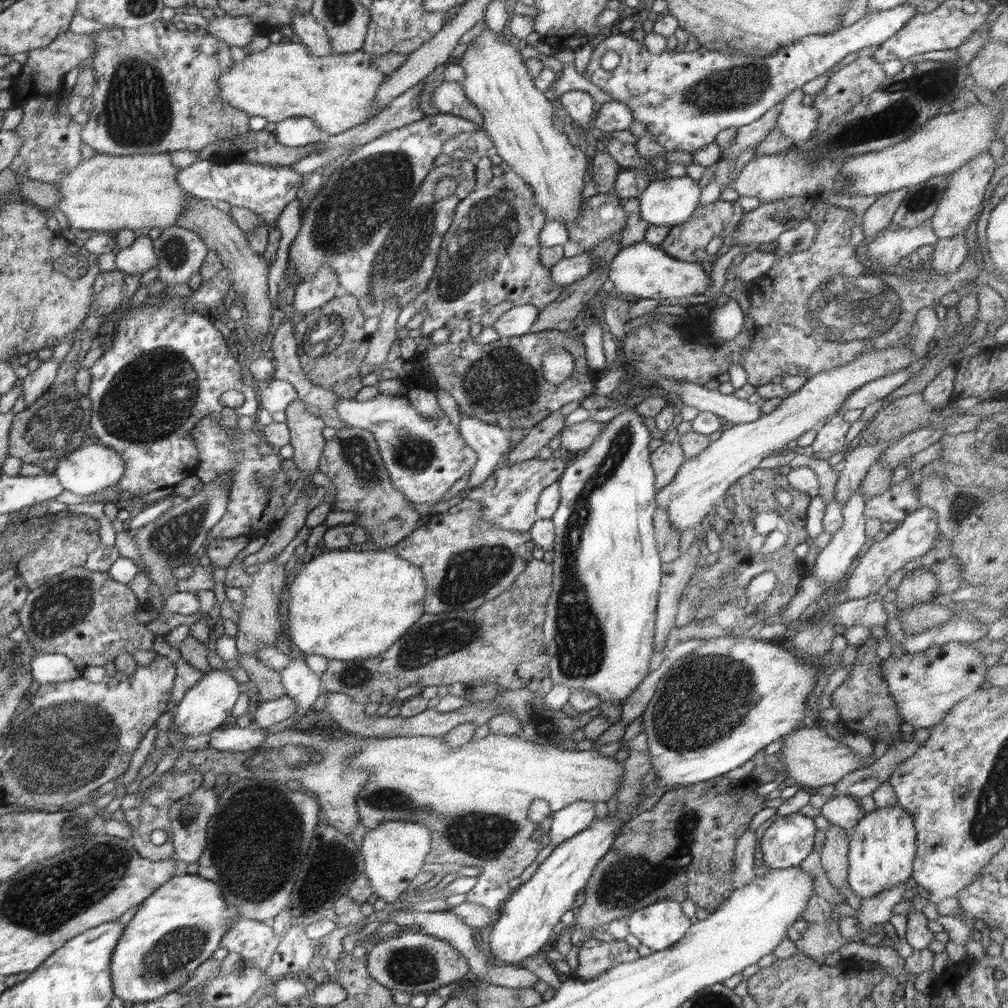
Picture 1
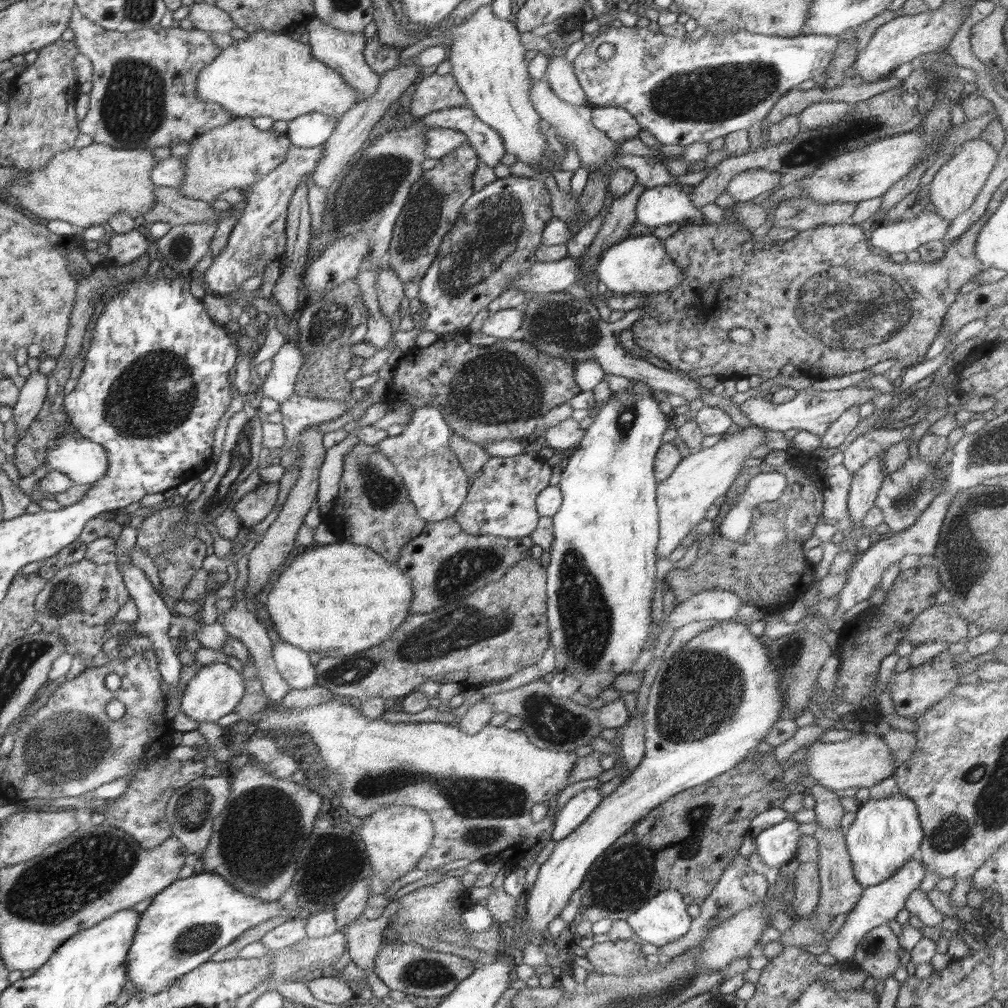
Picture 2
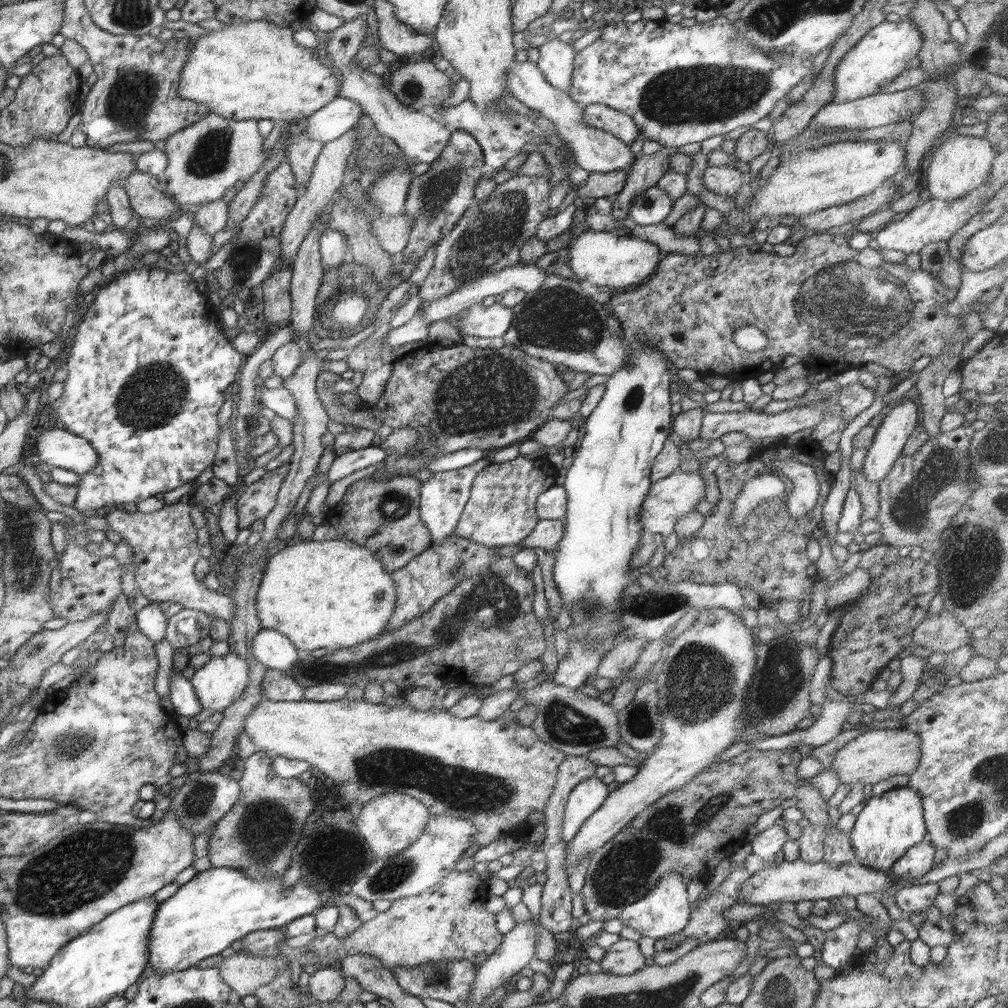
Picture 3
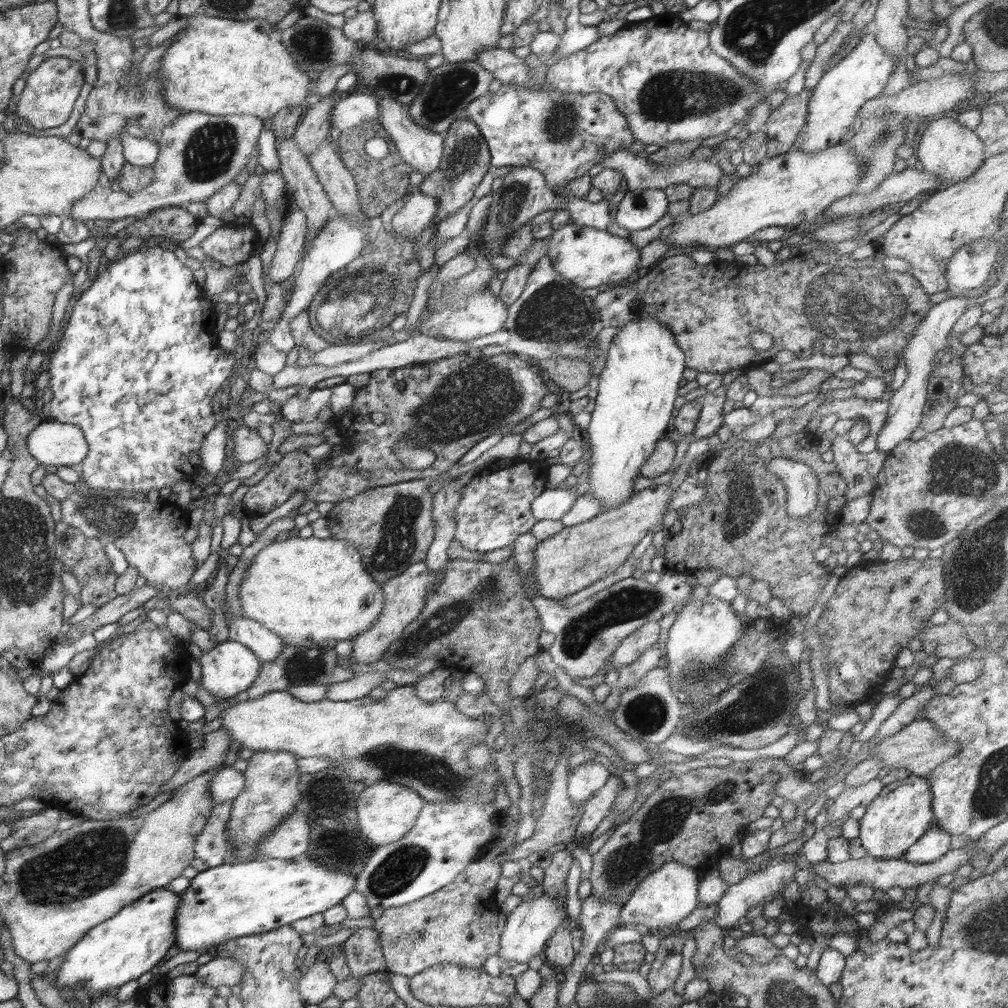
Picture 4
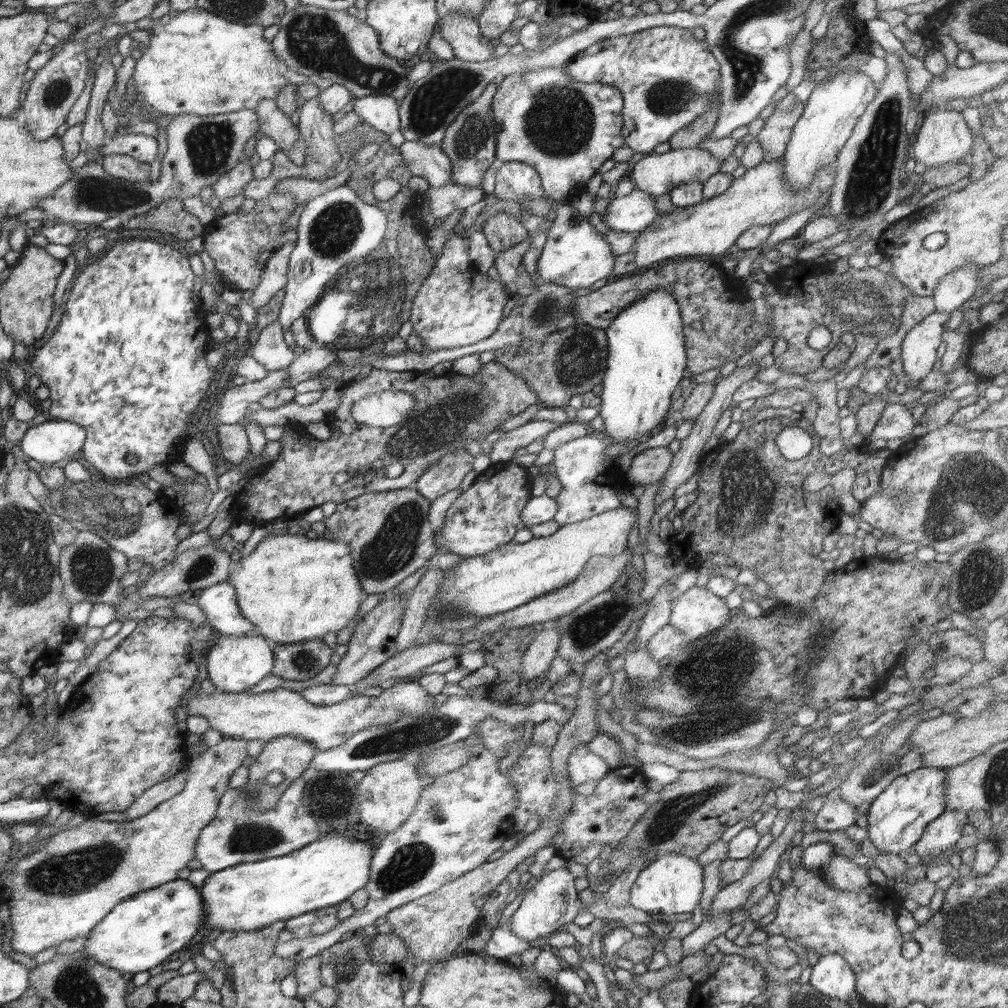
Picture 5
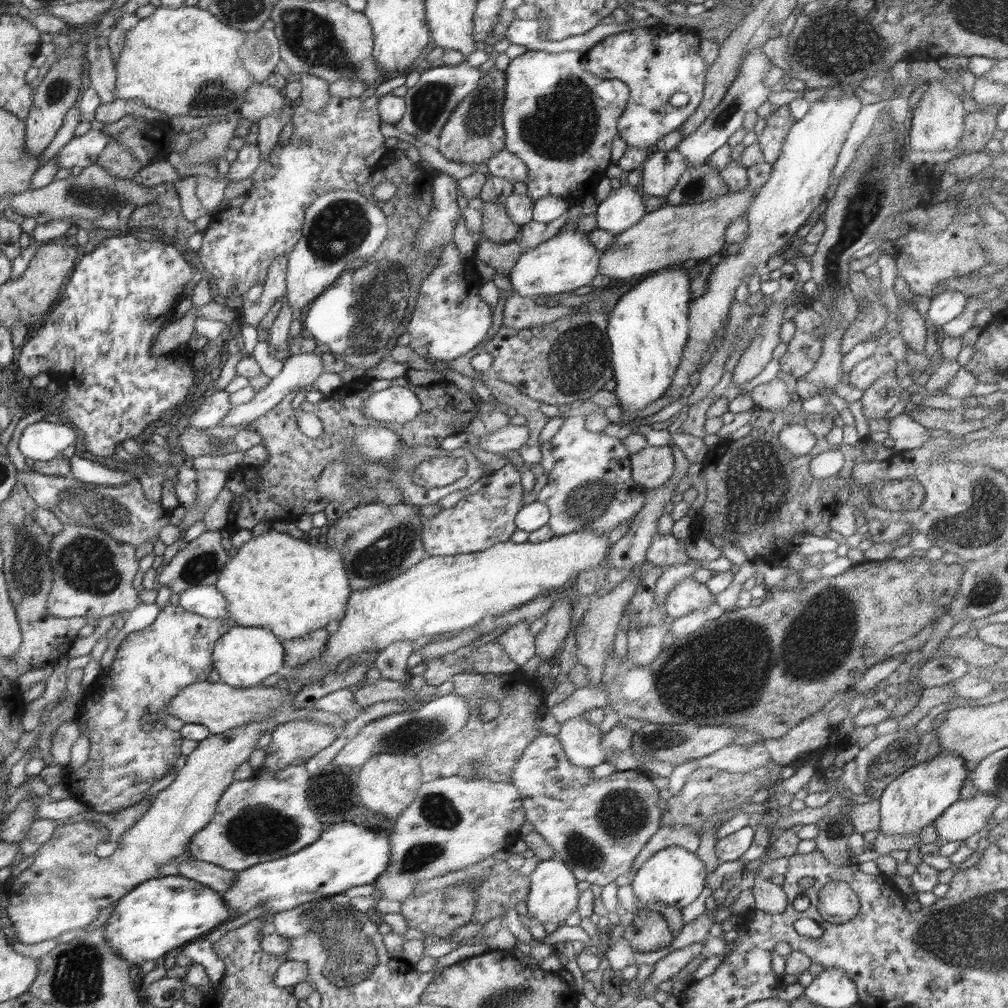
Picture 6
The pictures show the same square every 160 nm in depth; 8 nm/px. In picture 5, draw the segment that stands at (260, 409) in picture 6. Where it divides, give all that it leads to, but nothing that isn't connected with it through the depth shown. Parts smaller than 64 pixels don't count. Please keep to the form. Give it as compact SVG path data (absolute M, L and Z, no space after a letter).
M312 345L303 354L297 356L294 362L286 368L289 372L289 386L310 380L312 375L324 371L333 362L337 361L336 352L328 347Z

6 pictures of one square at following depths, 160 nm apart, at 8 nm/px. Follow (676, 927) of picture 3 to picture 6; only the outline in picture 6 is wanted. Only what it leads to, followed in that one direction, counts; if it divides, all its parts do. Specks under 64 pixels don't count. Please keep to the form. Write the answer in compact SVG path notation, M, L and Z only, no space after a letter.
M669 846L659 850L644 862L635 874L631 885L641 907L664 904L683 909L700 896L700 892L706 886L707 876L707 868L696 853L681 846Z

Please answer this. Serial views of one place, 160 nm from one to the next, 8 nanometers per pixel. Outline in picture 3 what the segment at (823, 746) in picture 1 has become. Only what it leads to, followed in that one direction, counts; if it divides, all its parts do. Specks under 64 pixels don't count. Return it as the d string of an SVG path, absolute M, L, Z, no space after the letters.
M907 728L900 729L868 729L857 738L848 741L834 754L830 769L836 771L840 783L876 785L886 778L894 779L900 774L911 775L918 766L920 758L919 736Z

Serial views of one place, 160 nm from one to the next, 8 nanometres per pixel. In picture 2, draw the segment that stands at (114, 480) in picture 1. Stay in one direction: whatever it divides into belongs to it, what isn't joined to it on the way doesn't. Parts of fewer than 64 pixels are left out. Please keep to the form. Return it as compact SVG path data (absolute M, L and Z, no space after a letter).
M82 436L58 440L48 454L48 469L62 472L78 485L94 486L109 472L108 451Z

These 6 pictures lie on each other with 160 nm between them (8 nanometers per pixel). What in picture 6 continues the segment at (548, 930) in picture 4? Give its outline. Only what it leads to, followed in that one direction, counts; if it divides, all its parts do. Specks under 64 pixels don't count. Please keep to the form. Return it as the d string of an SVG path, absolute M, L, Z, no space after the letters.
M560 859L540 860L536 869L529 875L530 890L527 896L526 906L529 916L542 926L553 927L565 921L578 906L578 894L576 887L578 882L572 869L566 866Z

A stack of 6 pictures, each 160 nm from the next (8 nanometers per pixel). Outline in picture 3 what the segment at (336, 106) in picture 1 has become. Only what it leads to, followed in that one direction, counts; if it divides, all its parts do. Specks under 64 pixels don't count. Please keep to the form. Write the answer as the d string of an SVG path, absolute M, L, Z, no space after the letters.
M263 21L226 25L223 30L218 30L216 32L209 31L207 35L200 36L199 38L196 38L196 40L191 38L190 55L188 55L188 59L186 59L186 66L182 67L180 82L178 82L178 91L182 97L206 105L214 114L219 114L224 118L234 120L273 120L275 123L290 122L290 120L309 117L317 110L330 104L335 98L338 98L340 88L338 78L332 74L329 66L324 66L324 64L322 64L321 55L314 54L312 50L302 48L302 46L298 46L298 44L294 42L293 32L290 27L280 27L276 24Z

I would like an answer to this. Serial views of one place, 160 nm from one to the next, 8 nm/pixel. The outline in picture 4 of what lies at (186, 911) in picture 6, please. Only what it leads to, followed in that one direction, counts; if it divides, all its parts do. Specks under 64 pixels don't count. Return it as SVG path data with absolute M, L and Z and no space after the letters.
M154 889L125 906L116 917L90 929L64 956L56 977L58 987L82 989L91 999L98 997L94 992L108 992L146 974L175 944L176 914L180 904L181 897L173 890Z

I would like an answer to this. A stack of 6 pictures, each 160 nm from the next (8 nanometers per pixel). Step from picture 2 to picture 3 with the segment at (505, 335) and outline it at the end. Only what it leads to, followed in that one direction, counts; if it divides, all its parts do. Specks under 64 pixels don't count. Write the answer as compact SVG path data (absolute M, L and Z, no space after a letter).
M499 302L490 307L482 303L472 305L457 319L458 330L462 336L478 336L478 338L503 337L513 321L513 310L502 306Z

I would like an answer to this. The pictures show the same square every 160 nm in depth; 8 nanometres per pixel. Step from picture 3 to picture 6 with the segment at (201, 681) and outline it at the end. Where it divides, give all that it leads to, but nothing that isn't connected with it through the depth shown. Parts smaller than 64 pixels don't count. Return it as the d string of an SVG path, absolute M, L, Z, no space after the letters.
M234 626L217 641L213 648L213 666L218 670L220 682L234 688L260 685L264 678L284 670L284 642L270 629Z

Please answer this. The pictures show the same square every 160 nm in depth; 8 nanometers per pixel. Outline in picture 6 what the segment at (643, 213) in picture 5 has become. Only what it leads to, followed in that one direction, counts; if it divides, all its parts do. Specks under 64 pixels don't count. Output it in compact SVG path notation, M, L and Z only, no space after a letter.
M629 184L611 191L597 206L597 228L618 235L638 224L647 213L643 195L639 187Z

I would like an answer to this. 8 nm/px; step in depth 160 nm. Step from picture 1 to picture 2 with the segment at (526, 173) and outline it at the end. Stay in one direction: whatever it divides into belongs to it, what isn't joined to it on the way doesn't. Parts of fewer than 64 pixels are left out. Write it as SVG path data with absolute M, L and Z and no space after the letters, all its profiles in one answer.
M492 5L480 7L466 21L450 27L447 37L453 44L448 48L448 61L467 106L502 137L506 153L513 154L518 161L540 172L548 172L560 169L560 165L539 167L540 161L546 159L544 151L549 147L545 134L540 130L541 114L528 95L530 78L528 62L524 59L527 51L521 44L520 34L514 22L498 19L492 13Z

